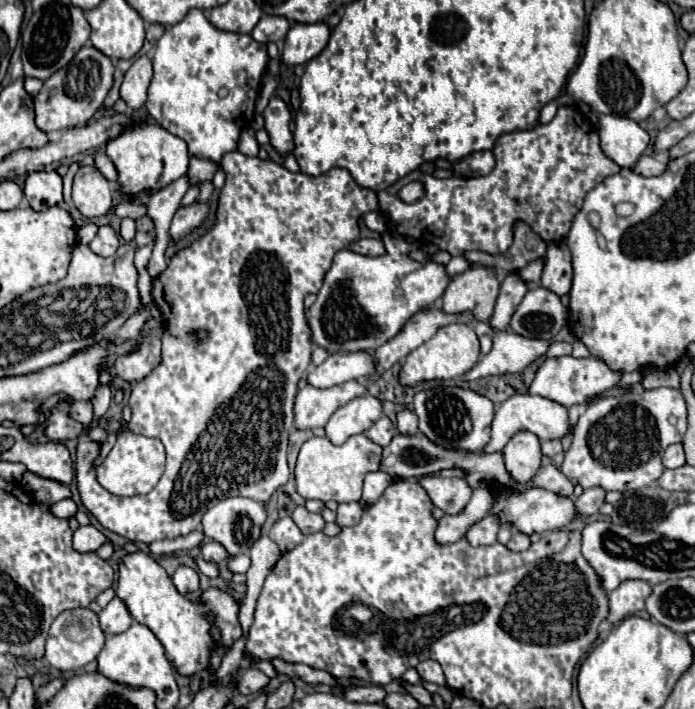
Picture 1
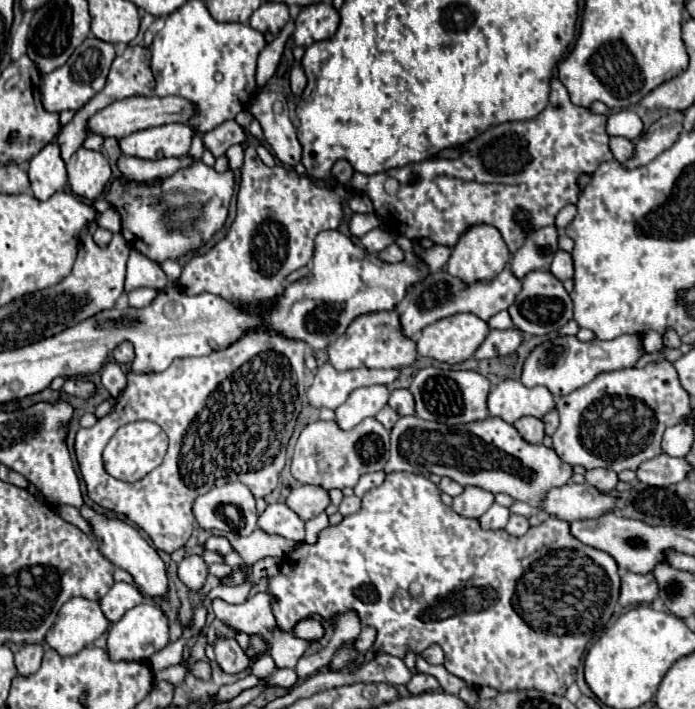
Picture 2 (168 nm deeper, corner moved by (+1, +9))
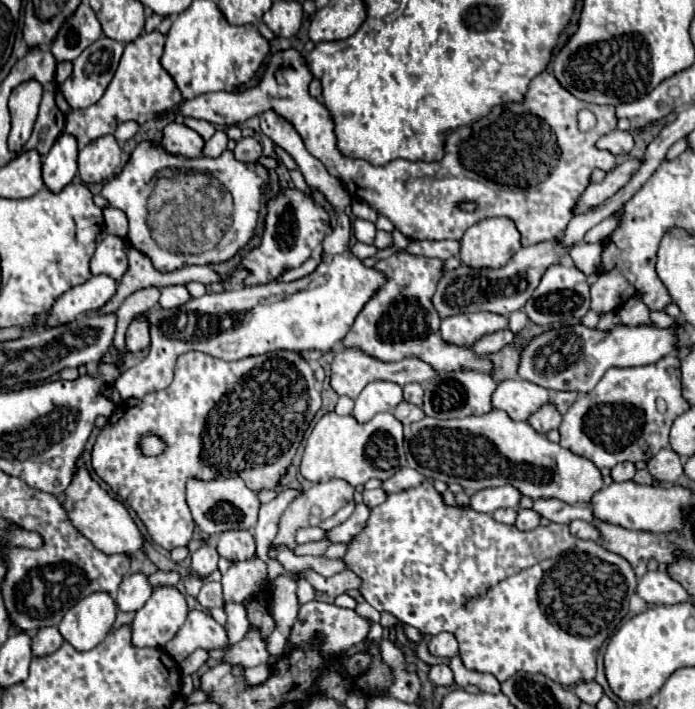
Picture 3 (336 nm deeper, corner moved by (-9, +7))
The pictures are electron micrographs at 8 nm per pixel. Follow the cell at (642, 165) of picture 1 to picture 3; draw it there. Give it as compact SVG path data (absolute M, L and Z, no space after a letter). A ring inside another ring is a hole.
M617 129L617 131L609 133L609 135L603 135L597 141L597 147L607 149L613 155L629 155L631 149L635 147L635 141L633 141L633 135L629 131L619 131Z

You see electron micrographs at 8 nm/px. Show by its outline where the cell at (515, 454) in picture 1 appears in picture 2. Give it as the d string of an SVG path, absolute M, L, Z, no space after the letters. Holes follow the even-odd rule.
M521 417L515 421L515 429L523 435L529 443L541 443L545 437L545 425L537 417Z

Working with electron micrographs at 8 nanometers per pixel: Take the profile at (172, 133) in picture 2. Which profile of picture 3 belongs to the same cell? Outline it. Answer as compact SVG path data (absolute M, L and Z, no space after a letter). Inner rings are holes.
M171 121L163 129L163 139L161 139L163 149L171 155L183 155L183 157L199 157L203 149L203 139L199 133L189 129L181 121Z

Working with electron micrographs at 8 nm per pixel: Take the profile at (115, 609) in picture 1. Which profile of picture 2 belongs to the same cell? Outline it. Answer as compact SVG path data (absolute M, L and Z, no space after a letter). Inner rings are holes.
M115 583L111 587L111 591L99 603L101 603L105 617L109 621L117 621L125 615L125 611L129 611L131 607L135 607L143 601L145 601L145 597L137 587L133 587L129 583Z

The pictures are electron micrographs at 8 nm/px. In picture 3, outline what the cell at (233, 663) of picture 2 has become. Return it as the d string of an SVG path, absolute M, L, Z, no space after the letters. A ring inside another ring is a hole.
M189 611L185 625L177 631L177 637L173 637L165 645L165 651L179 663L199 647L225 651L231 645L229 645L227 629L223 625L219 625L213 617L209 617L203 611Z

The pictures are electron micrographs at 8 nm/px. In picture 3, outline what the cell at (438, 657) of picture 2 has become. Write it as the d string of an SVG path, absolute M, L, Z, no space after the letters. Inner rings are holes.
M439 633L429 639L429 653L443 659L453 659L459 655L457 639L451 633Z

